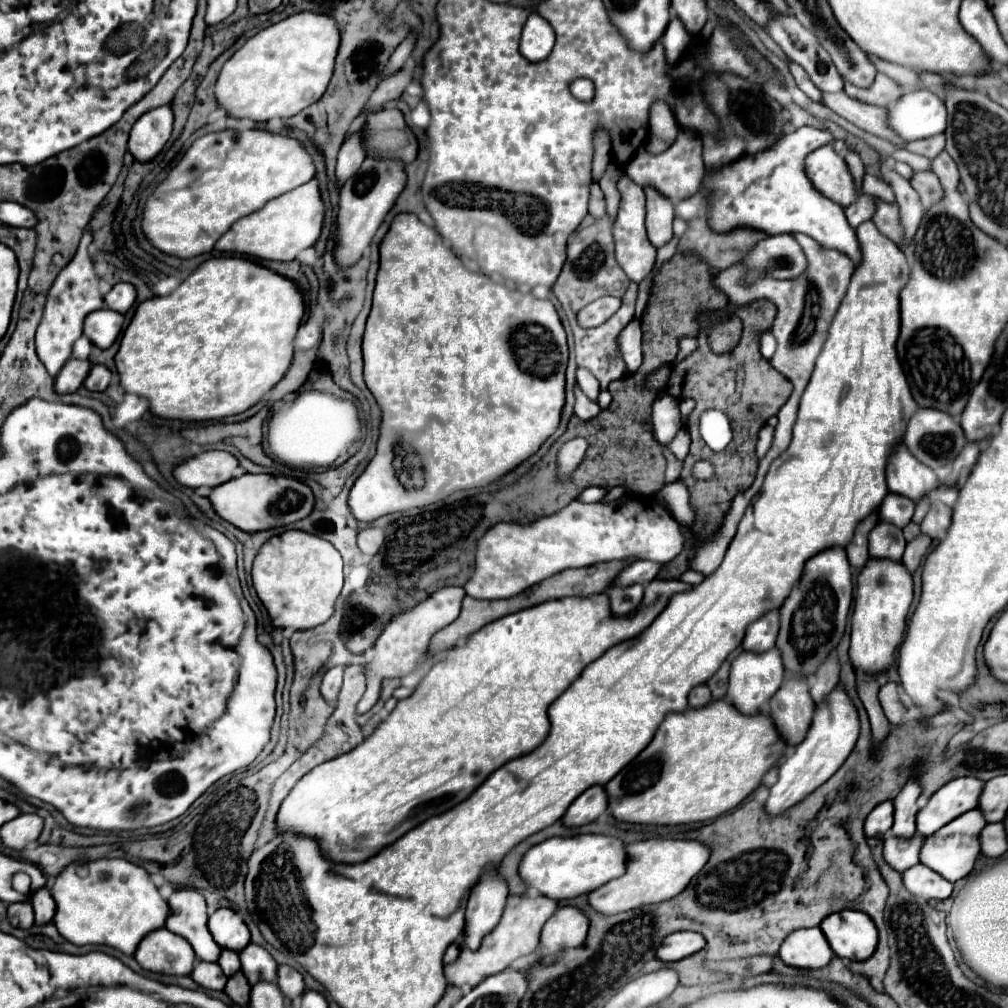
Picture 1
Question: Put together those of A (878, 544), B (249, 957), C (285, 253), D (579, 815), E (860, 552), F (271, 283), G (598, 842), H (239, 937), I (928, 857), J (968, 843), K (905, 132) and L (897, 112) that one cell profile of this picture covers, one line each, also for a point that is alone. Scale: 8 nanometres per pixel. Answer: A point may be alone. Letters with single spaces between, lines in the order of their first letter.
A
B
C
D
E
F
G
H
I J
K L

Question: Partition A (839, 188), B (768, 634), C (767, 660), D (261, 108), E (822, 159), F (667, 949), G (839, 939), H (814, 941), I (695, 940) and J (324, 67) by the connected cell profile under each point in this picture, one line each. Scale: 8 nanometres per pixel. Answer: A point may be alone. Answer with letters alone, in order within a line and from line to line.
A E
B
C
D J
F I
G
H

